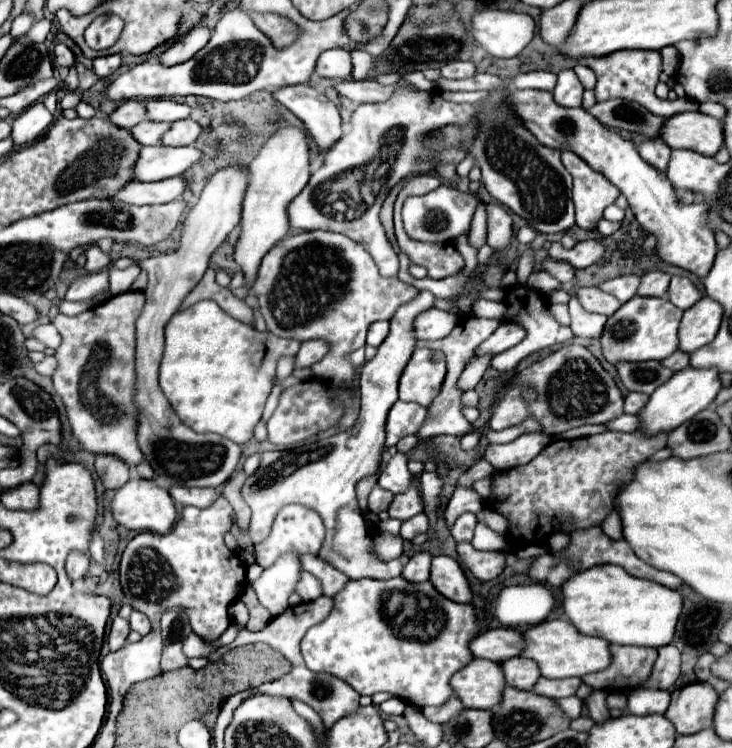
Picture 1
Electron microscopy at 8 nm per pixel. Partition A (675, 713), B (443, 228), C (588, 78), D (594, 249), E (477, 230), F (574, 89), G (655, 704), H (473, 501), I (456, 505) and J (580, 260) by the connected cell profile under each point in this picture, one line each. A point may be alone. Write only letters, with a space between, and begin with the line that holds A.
A
B
C
D J
E
F
G
H I

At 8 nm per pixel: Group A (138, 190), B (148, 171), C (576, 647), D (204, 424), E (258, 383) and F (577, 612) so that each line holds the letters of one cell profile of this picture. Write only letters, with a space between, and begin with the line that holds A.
A
B
C
D E
F

